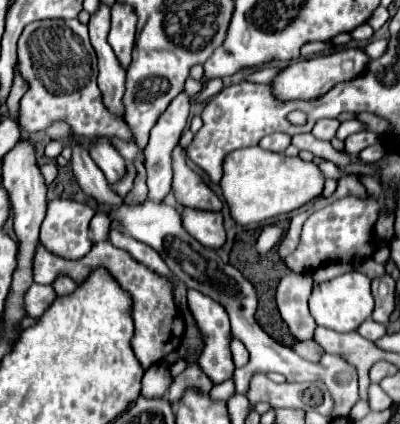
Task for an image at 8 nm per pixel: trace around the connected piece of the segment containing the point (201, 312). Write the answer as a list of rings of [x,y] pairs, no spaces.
[[[188,290],[188,306],[196,318],[198,328],[206,334],[206,346],[198,356],[197,364],[214,386],[222,384],[234,372],[228,314],[216,300],[206,298],[198,290]]]

